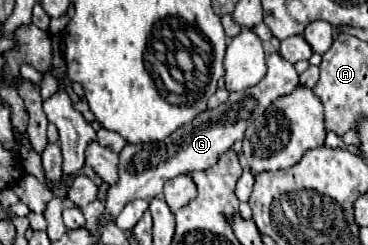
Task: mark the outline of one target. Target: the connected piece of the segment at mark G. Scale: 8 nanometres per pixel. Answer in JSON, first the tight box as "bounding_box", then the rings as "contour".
{"bounding_box":[105,52,299,220],"contour":[[[273,52],[267,58],[267,74],[265,78],[243,90],[243,92],[231,92],[229,100],[219,104],[213,110],[205,110],[197,114],[187,126],[181,126],[175,134],[167,136],[161,142],[149,142],[149,144],[127,144],[119,152],[119,182],[117,186],[111,186],[107,190],[105,200],[105,220],[115,220],[117,214],[123,210],[123,206],[129,200],[135,198],[155,198],[161,196],[163,184],[179,174],[191,174],[195,170],[207,170],[213,166],[229,148],[233,148],[235,142],[239,142],[247,130],[247,126],[261,116],[267,106],[277,100],[283,94],[293,92],[299,86],[299,74],[291,62],[287,62],[279,52]]]}

